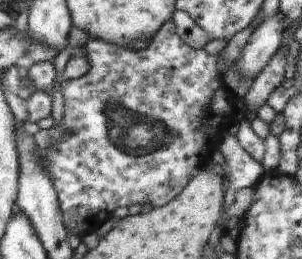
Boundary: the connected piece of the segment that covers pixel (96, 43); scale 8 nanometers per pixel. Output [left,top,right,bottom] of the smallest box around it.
[42,18,238,239]

